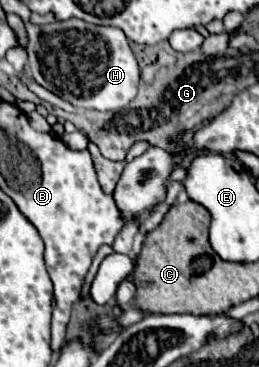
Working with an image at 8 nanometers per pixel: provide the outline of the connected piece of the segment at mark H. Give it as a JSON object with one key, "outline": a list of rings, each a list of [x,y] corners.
{"outline":[[[81,19],[55,21],[45,27],[29,21],[27,53],[33,79],[75,107],[107,111],[107,105],[127,105],[137,91],[139,67],[125,33],[117,27],[91,25]]]}

